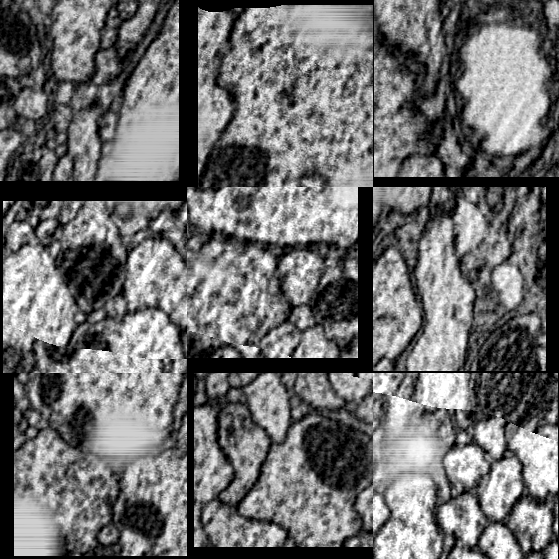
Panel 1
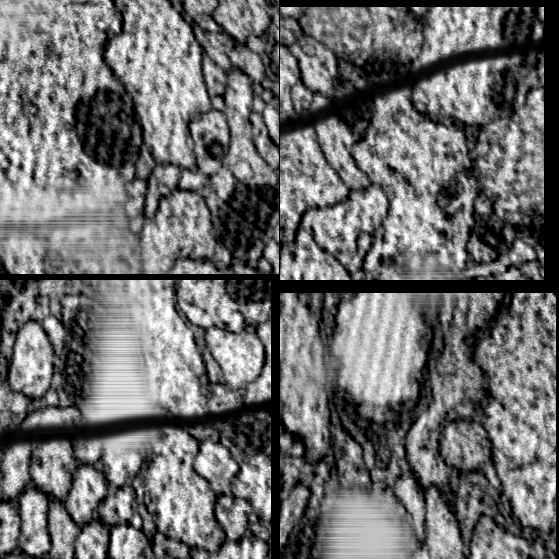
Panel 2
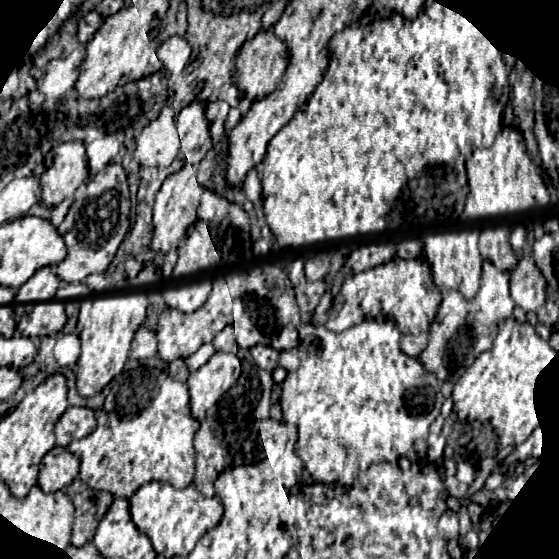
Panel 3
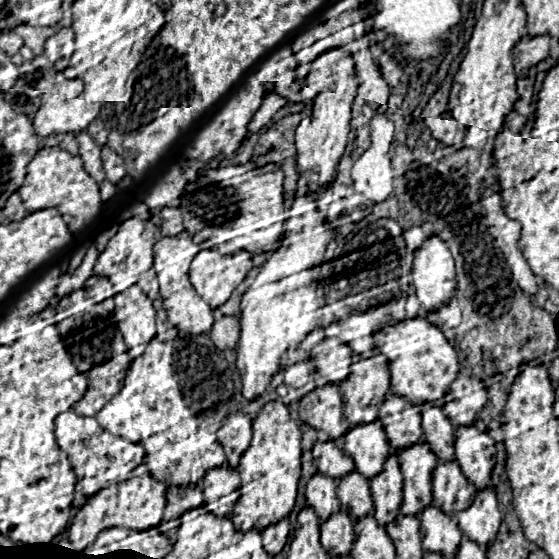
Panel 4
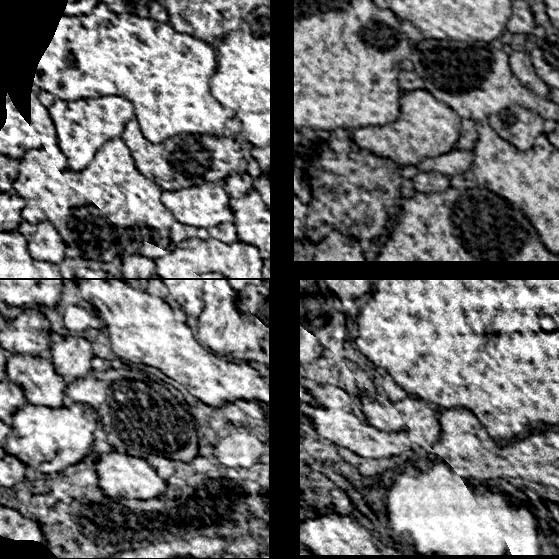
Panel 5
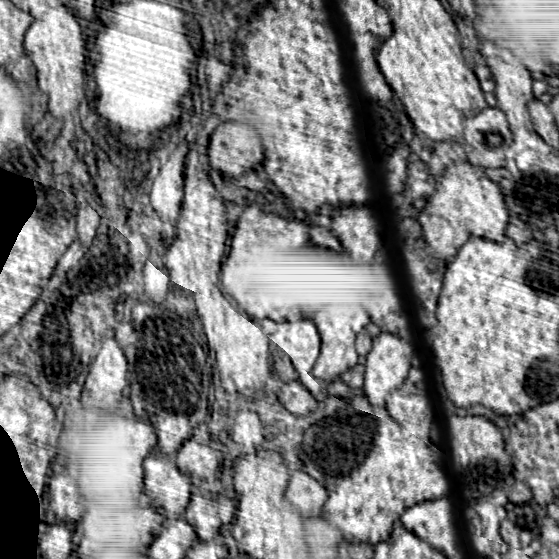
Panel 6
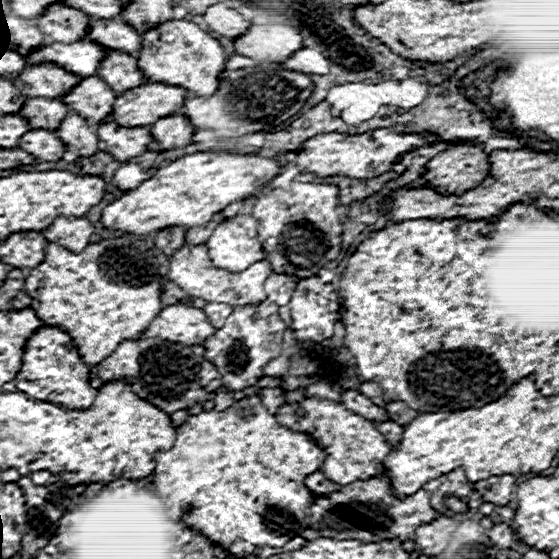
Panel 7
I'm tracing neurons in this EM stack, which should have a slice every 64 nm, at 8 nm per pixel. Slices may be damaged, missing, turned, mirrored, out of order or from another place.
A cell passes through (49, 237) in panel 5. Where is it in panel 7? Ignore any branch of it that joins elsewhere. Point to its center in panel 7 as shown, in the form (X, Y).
(75, 234)

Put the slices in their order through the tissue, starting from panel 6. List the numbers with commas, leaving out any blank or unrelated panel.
6, 1, 2, 5, 4, 7, 3

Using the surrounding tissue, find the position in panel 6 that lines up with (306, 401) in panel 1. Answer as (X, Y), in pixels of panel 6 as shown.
(345, 373)

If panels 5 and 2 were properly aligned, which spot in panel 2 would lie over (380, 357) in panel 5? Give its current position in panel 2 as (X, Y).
(516, 497)

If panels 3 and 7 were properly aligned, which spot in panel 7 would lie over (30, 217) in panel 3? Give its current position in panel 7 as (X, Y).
(225, 43)

